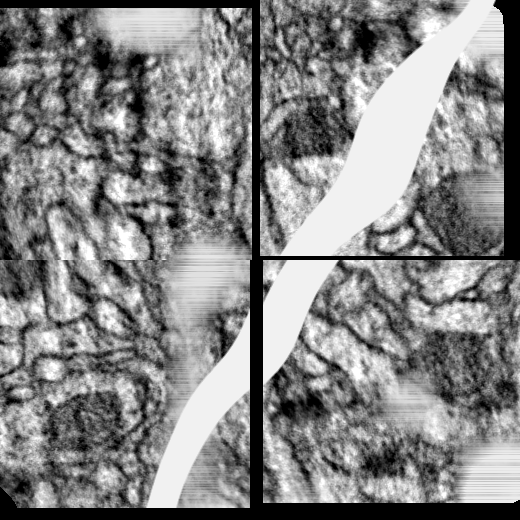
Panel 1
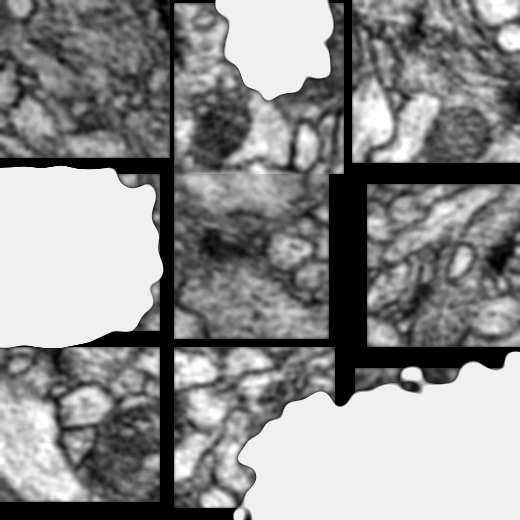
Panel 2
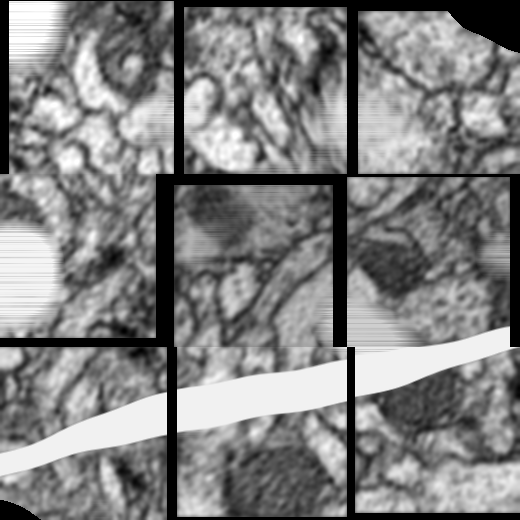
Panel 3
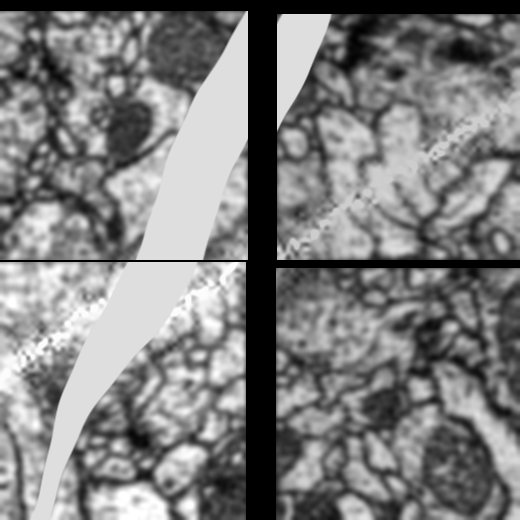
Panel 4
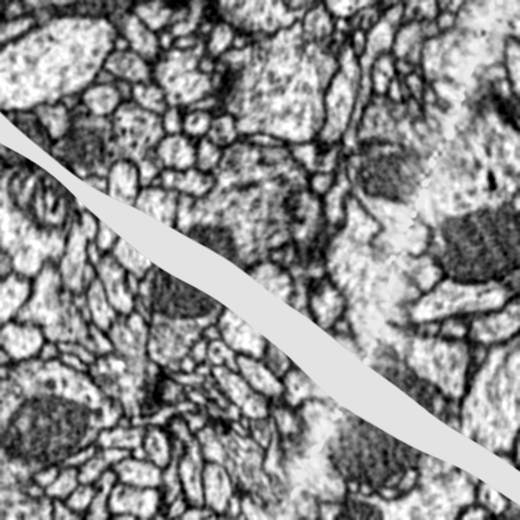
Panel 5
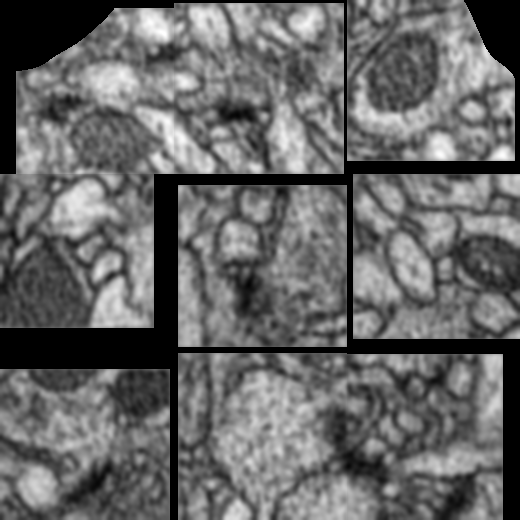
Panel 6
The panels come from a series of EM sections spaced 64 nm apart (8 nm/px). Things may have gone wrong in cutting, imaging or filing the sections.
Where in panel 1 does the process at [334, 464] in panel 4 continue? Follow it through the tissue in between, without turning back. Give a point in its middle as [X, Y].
[2, 336]

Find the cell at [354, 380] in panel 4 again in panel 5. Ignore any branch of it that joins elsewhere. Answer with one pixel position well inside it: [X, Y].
[116, 286]

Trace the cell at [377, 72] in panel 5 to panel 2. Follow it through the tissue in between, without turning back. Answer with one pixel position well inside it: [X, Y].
[57, 77]

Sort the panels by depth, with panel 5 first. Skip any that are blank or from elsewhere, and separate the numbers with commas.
5, 3, 1, 6, 2, 4

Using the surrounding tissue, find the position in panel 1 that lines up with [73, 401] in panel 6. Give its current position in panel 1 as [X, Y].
[455, 158]

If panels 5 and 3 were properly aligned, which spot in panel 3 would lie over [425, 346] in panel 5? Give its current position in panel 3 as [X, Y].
[335, 446]

